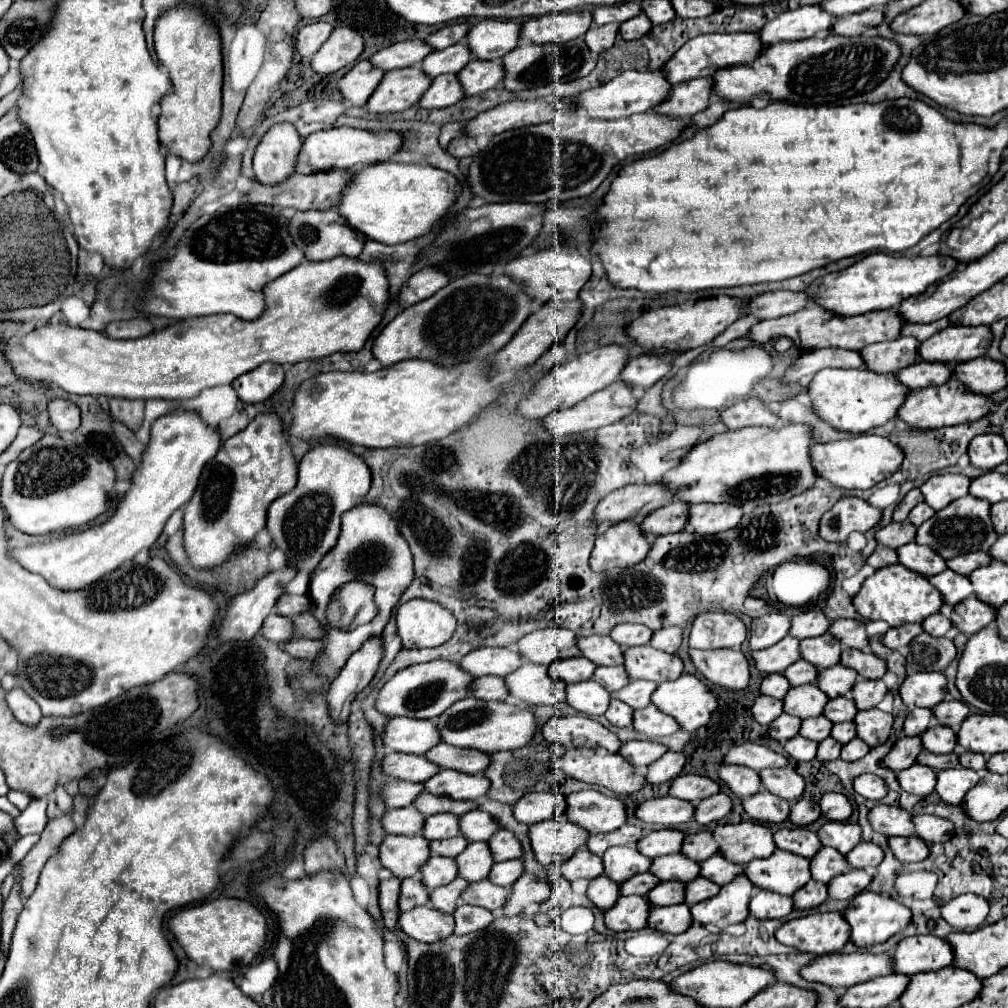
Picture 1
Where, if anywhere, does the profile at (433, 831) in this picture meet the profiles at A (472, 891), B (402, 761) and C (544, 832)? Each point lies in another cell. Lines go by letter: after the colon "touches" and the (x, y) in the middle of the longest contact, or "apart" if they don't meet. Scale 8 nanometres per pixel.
A: apart
B: apart
C: apart

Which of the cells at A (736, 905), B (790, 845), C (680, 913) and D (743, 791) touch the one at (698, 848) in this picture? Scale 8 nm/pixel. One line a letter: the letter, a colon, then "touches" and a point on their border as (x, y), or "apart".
A: apart
B: apart
C: apart
D: apart

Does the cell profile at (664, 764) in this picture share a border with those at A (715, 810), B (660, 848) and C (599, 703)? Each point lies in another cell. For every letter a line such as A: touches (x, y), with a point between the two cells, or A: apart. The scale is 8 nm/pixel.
A: apart
B: apart
C: apart

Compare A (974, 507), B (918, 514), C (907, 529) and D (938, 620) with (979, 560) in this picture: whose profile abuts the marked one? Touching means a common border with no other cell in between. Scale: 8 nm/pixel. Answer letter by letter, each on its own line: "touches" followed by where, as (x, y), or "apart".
A: touches (966, 553)
B: apart
C: apart
D: apart

